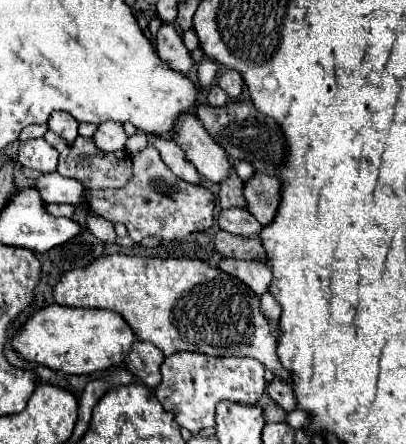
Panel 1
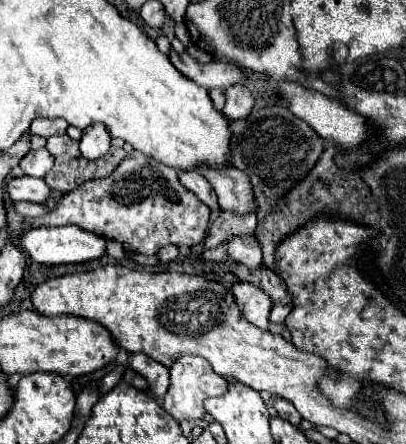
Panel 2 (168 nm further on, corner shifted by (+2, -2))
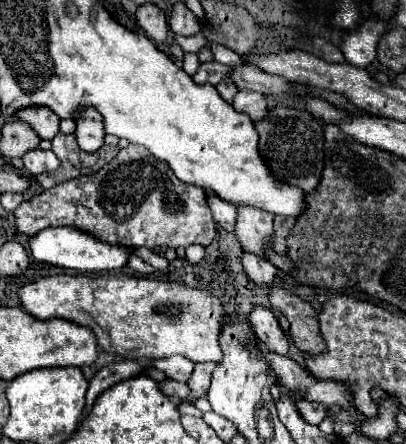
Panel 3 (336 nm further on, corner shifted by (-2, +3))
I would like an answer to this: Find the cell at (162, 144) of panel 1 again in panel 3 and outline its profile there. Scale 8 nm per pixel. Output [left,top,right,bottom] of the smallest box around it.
[208,192,236,232]

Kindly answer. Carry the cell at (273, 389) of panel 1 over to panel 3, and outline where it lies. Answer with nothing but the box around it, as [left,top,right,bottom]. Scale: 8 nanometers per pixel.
[296,400,326,424]

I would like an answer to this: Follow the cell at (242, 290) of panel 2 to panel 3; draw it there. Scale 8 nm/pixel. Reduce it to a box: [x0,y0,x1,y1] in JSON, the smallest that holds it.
[248,306,288,354]

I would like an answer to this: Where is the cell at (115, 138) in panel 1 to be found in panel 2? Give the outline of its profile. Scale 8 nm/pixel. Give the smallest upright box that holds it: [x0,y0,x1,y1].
[80,123,110,159]

